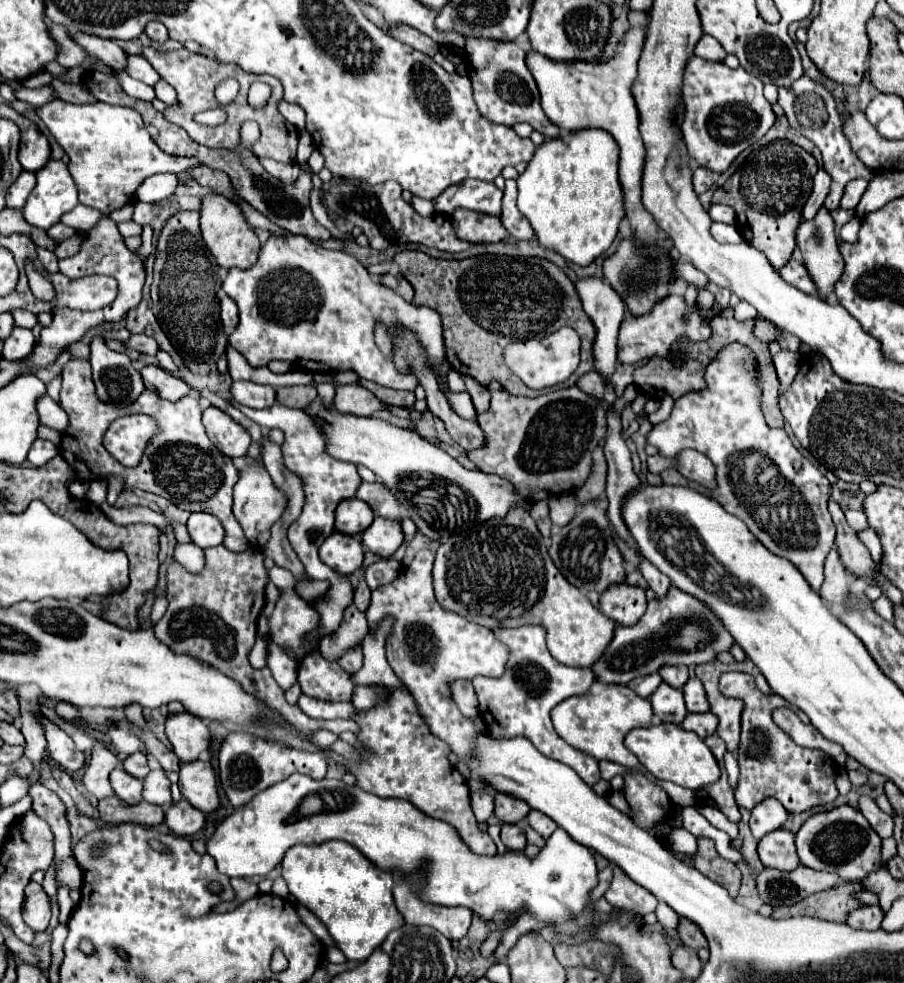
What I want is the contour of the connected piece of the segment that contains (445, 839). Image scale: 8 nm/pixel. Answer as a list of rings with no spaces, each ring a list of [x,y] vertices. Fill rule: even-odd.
[[[292,774],[282,784],[274,784],[266,792],[260,792],[250,800],[250,804],[234,810],[224,822],[218,824],[214,836],[208,840],[208,854],[216,860],[216,868],[226,876],[252,878],[266,876],[274,866],[282,862],[282,856],[288,848],[296,844],[322,844],[326,840],[344,840],[356,846],[368,860],[372,860],[378,868],[394,874],[394,871],[411,875],[422,869],[424,885],[418,890],[419,896],[432,904],[446,906],[466,906],[482,920],[494,920],[496,912],[510,916],[514,912],[534,914],[540,922],[546,922],[546,928],[552,930],[562,942],[572,942],[580,934],[586,934],[592,926],[596,926],[596,906],[590,900],[592,888],[598,886],[598,870],[594,856],[590,850],[568,836],[562,828],[558,828],[538,852],[538,856],[528,858],[524,852],[504,852],[496,856],[474,856],[462,840],[458,840],[458,832],[450,828],[450,824],[442,824],[442,820],[430,820],[430,816],[422,816],[414,804],[408,800],[380,798],[370,792],[364,792],[358,786],[348,786],[342,780],[312,780],[310,776]]]

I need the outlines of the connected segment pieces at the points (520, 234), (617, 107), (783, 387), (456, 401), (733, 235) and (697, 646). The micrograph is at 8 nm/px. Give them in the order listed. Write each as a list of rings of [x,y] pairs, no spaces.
[[[506,180],[506,190],[504,190],[504,200],[502,200],[502,214],[500,220],[508,234],[512,234],[518,240],[532,240],[534,232],[530,222],[518,212],[516,208],[516,182]]]
[[[642,26],[630,28],[618,42],[616,54],[600,64],[590,62],[554,62],[538,52],[528,52],[526,64],[538,84],[542,96],[542,110],[558,128],[568,132],[580,132],[584,128],[606,130],[620,148],[620,184],[624,192],[626,220],[630,222],[634,242],[648,244],[670,244],[668,234],[656,228],[654,218],[646,212],[642,204],[642,168],[646,160],[646,148],[638,130],[640,116],[636,110],[636,100],[632,94],[632,84],[638,76],[638,58],[644,46],[646,30]]]
[[[780,350],[774,356],[774,366],[780,380],[780,394],[790,390],[790,384],[794,382],[794,376],[798,374],[798,360],[800,360],[800,354],[788,352],[788,350]]]
[[[446,388],[446,390],[444,390],[444,396],[448,396],[448,402],[452,404],[452,410],[454,410],[458,416],[476,422],[476,416],[478,416],[478,414],[476,414],[476,408],[474,408],[472,398],[470,398],[468,392],[452,392],[450,388]]]
[[[714,222],[712,228],[710,228],[712,236],[718,240],[718,242],[726,242],[726,244],[742,244],[742,234],[738,232],[736,226],[728,226],[728,224],[720,224],[720,222]]]
[[[670,586],[664,598],[656,598],[648,604],[646,614],[634,626],[616,626],[614,640],[606,648],[604,656],[592,666],[596,680],[608,684],[628,684],[638,676],[648,676],[666,666],[690,666],[714,662],[720,652],[730,652],[734,640],[726,632],[724,624],[702,604],[698,598],[680,592]]]

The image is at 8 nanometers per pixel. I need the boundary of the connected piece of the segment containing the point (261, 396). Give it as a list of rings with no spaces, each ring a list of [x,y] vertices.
[[[234,382],[230,392],[238,404],[250,408],[270,408],[272,404],[276,404],[276,388],[272,386],[262,386],[254,382]]]

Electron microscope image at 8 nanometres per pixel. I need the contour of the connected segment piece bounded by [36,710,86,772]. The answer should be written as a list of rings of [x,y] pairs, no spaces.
[[[36,712],[36,718],[44,724],[44,736],[46,736],[46,740],[48,740],[48,754],[56,760],[56,762],[60,762],[68,772],[76,772],[76,770],[80,770],[82,766],[84,766],[84,762],[86,762],[86,756],[84,756],[84,752],[80,752],[78,748],[76,748],[76,744],[72,742],[72,738],[64,732],[64,730],[60,730],[44,712]]]

